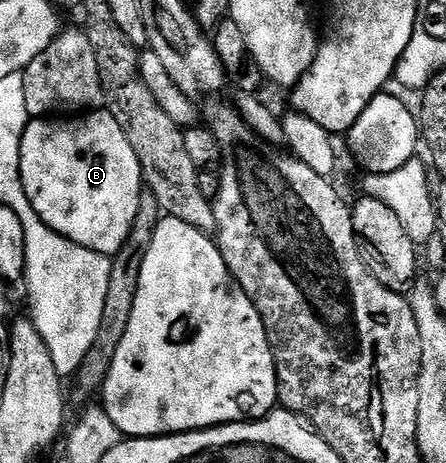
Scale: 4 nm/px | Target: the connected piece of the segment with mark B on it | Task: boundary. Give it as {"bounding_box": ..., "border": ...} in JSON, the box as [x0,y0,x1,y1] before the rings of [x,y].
{"bounding_box":[21,109,143,256],"border":[[[94,109],[88,113],[78,114],[76,117],[33,117],[30,118],[27,129],[21,138],[21,176],[23,189],[27,193],[27,201],[39,213],[39,217],[51,230],[59,233],[64,239],[70,239],[75,245],[83,245],[100,255],[114,256],[119,249],[123,249],[123,241],[131,233],[131,225],[135,221],[135,213],[139,209],[139,197],[143,190],[143,176],[141,166],[135,157],[135,149],[131,149],[131,141],[127,141],[127,133],[119,129],[119,121],[111,117],[111,113],[104,109]]]}

